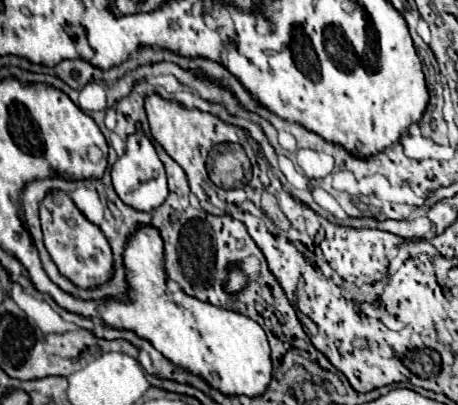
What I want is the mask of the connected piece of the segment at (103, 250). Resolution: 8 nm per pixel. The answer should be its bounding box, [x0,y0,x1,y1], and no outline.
[40,190,112,288]

